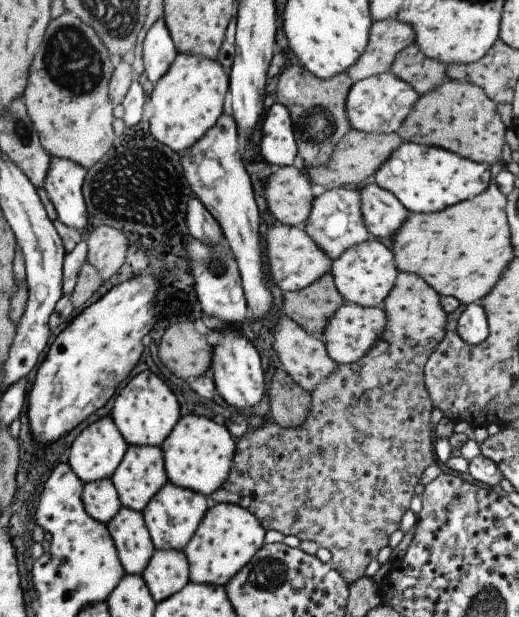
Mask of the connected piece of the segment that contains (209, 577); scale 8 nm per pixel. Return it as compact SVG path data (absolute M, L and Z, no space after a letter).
M210 503L195 533L182 549L188 563L188 579L198 584L224 586L263 545L266 531L257 518L233 503Z

